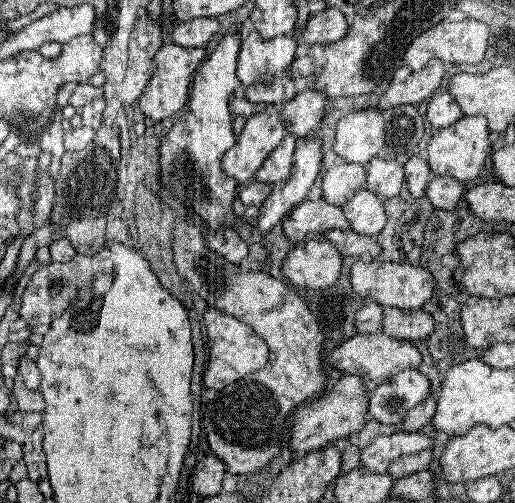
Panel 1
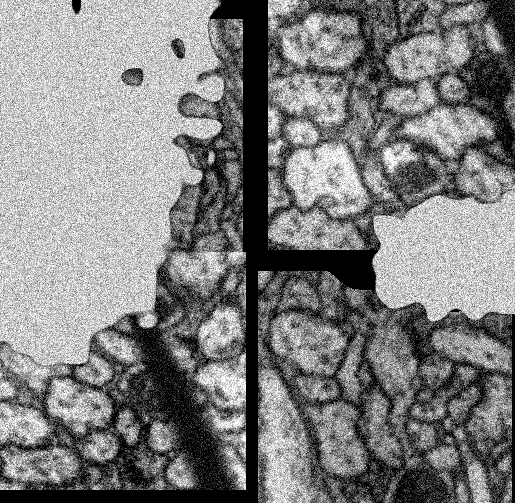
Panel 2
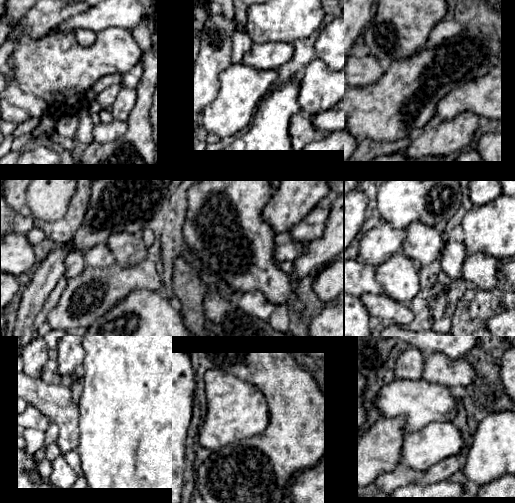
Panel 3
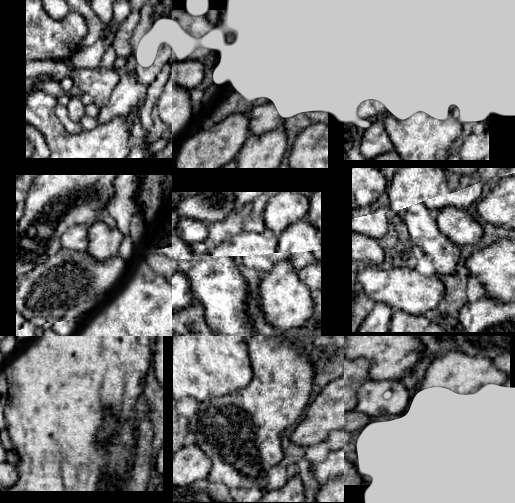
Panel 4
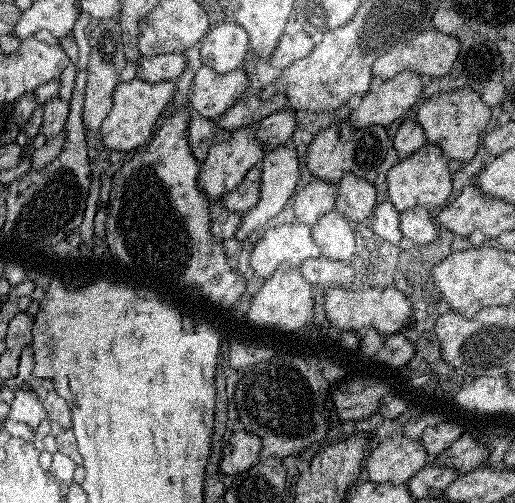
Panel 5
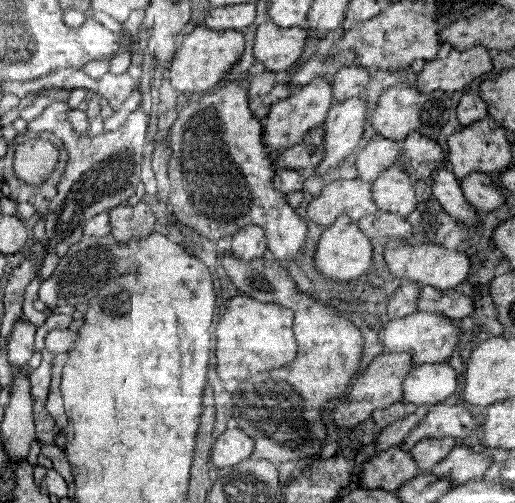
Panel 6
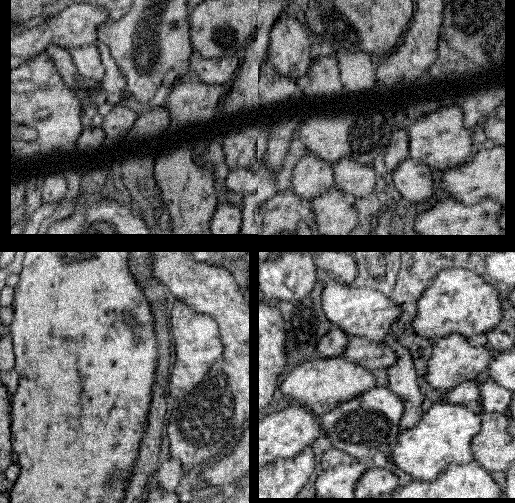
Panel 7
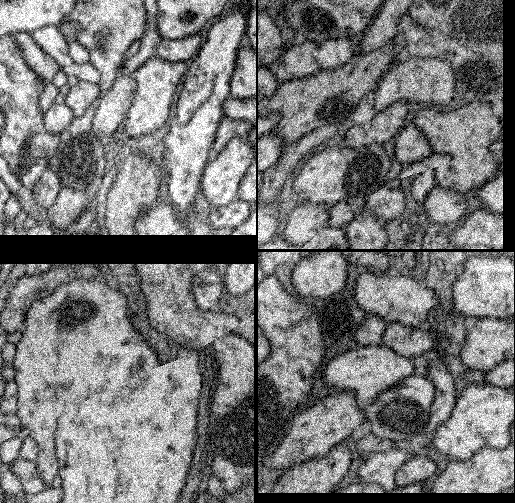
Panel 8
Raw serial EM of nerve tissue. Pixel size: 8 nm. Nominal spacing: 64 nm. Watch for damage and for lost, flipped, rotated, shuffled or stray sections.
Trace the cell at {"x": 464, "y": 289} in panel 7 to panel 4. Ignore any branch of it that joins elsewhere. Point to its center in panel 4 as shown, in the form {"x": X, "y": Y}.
{"x": 513, "y": 270}

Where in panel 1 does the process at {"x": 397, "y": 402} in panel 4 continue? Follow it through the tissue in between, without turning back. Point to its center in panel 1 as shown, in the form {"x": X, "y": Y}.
{"x": 389, "y": 404}

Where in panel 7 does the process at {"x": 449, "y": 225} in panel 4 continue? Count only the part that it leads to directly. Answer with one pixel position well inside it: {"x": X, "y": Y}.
{"x": 415, "y": 182}

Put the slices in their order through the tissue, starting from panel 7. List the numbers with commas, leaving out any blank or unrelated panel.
7, 8, 2, 1, 3, 5, 6, 4

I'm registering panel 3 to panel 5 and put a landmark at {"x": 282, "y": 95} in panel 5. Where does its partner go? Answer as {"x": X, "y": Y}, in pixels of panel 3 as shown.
{"x": 349, "y": 114}

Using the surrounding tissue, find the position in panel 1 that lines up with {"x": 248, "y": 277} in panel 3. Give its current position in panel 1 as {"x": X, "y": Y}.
{"x": 219, "y": 223}

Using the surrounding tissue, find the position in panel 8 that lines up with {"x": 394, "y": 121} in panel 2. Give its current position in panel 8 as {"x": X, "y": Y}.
{"x": 426, "y": 359}

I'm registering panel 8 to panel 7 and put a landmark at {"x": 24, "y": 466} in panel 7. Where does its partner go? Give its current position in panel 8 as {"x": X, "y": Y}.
{"x": 68, "y": 488}

